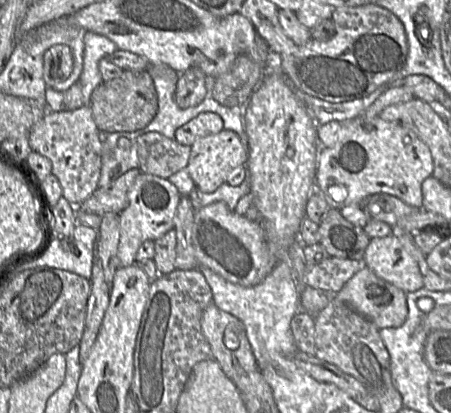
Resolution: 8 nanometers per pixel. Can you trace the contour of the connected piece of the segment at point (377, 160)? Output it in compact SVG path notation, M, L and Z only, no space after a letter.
M380 115L371 119L358 116L342 123L333 145L321 149L315 186L323 192L330 209L340 210L376 194L389 194L422 209L422 184L433 170L428 145L411 129L385 121Z

